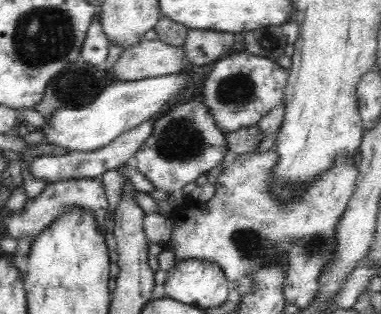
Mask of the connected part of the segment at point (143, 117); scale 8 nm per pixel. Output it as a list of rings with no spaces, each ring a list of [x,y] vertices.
[[[183,70],[161,77],[147,77],[139,81],[119,81],[105,87],[95,101],[82,108],[61,108],[50,115],[38,130],[51,145],[59,145],[69,152],[92,152],[109,145],[122,133],[136,128],[141,122],[151,120],[155,113],[161,113],[164,105],[179,97],[187,79]]]

